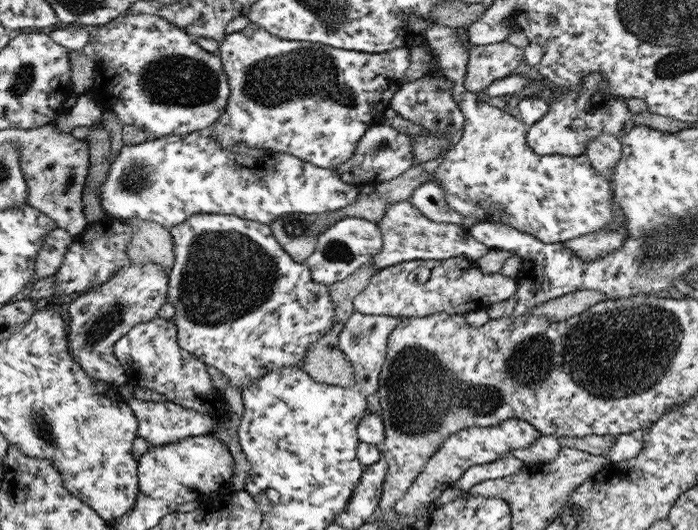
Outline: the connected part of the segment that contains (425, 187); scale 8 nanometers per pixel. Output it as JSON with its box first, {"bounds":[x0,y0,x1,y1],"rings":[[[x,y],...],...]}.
{"bounds":[410,180,464,225],"rings":[[[430,180],[414,190],[410,200],[422,214],[434,222],[461,225],[464,216],[447,203],[446,193],[438,181]]]}

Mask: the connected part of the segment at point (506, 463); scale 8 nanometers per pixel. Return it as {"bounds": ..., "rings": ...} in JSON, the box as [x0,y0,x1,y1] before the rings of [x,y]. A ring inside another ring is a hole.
{"bounds":[454,456,531,491],"rings":[[[504,456],[494,462],[486,464],[471,466],[458,479],[454,487],[461,491],[467,491],[472,486],[480,484],[487,480],[496,480],[497,478],[504,478],[511,474],[521,472],[525,467],[531,468],[531,464],[522,462],[519,458]]]}

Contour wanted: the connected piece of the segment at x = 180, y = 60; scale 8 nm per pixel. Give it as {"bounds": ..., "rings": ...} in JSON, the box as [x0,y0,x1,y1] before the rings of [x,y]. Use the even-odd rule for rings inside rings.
{"bounds":[86,14,229,138],"rings":[[[124,14],[102,25],[93,38],[93,61],[96,75],[86,94],[94,97],[103,110],[112,110],[124,125],[143,128],[153,138],[180,137],[203,132],[214,124],[225,111],[229,99],[229,84],[221,58],[193,41],[193,36],[175,24],[153,14]]]}

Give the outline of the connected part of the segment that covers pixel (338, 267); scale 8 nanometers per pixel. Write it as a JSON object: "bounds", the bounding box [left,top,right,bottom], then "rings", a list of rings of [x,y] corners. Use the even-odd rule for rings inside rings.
{"bounds":[305,217,383,286],"rings":[[[356,217],[345,218],[321,231],[315,241],[315,251],[306,259],[305,264],[314,282],[330,286],[345,280],[358,268],[370,264],[382,246],[383,236],[377,223]]]}

